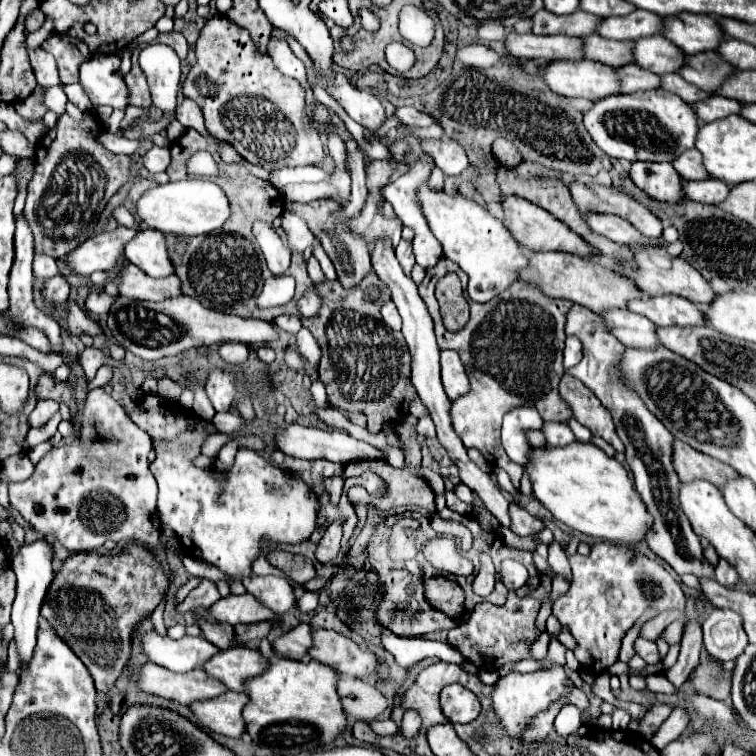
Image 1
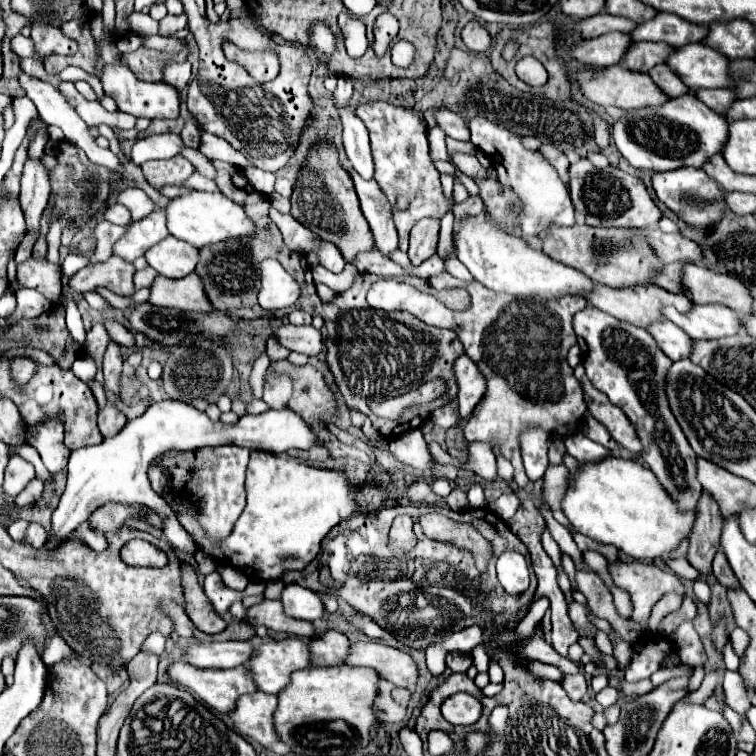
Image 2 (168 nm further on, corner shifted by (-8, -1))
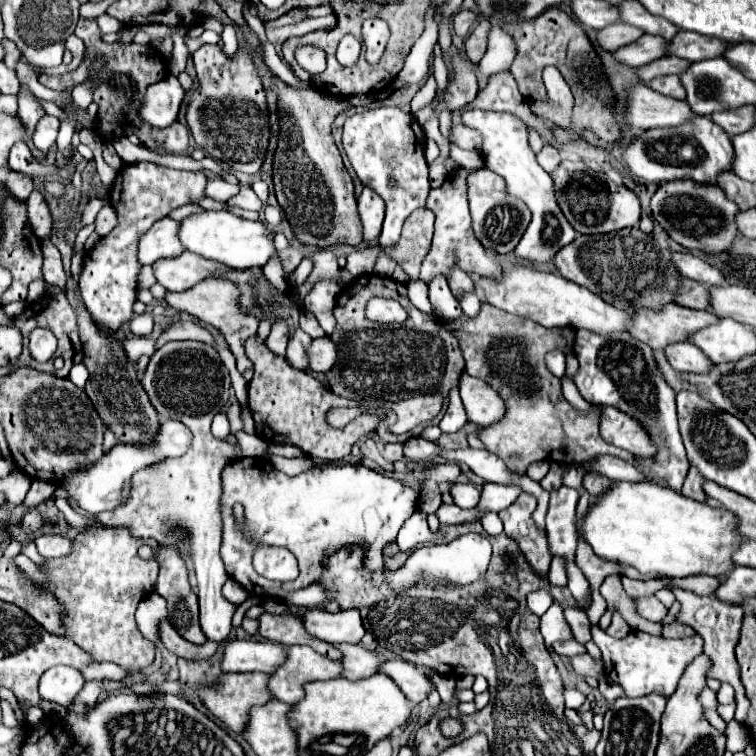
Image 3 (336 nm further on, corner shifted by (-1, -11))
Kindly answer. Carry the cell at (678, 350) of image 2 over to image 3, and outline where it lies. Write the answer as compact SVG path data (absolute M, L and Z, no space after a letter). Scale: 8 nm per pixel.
M689 342L669 344L667 348L663 348L663 354L677 372L707 372L713 366L713 362Z

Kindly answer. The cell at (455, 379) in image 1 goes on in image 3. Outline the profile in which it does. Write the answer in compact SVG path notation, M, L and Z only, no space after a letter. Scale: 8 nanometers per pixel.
M463 374L459 382L459 392L461 392L461 400L469 422L477 426L489 426L501 420L503 416L501 396L497 396L497 392L481 378Z

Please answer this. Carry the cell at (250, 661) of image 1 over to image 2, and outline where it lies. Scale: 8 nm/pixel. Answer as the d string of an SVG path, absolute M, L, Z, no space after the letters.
M296 636L286 640L266 640L256 646L254 656L246 664L252 672L258 690L266 694L278 694L284 684L290 682L290 674L300 668L308 668L308 644Z

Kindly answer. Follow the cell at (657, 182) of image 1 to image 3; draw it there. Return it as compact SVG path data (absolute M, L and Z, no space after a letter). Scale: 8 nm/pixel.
M689 180L661 184L651 198L651 210L665 232L687 250L703 250L707 254L723 252L729 246L729 240L733 240L737 234L735 214L739 208L727 200L727 196L715 184L699 184Z

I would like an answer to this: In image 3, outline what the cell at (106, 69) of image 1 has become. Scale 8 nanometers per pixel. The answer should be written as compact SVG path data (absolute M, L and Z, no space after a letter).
M169 74L169 78L163 78L161 82L155 82L147 88L137 108L137 114L141 116L143 122L155 128L165 128L177 120L177 112L183 96L185 92L179 80L173 74Z

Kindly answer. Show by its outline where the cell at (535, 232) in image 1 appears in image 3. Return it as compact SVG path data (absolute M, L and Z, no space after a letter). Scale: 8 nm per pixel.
M625 228L605 236L577 236L571 244L561 248L553 258L559 274L579 286L589 288L591 292L599 294L605 302L619 310L633 310L633 308L661 308L673 302L673 294L677 288L679 272L673 268L671 250L659 248L657 240L651 234L641 232L639 228Z

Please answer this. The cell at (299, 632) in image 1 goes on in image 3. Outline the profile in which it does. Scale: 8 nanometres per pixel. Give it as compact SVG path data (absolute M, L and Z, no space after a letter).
M337 644L337 650L343 654L343 678L347 680L369 678L377 672L377 664L381 664L373 652L355 644Z

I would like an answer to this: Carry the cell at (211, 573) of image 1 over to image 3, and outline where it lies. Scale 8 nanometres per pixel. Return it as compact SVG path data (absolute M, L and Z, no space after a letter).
M229 578L225 584L223 584L223 596L233 602L233 604L243 604L247 600L247 590L241 588L241 584L237 584L233 578Z

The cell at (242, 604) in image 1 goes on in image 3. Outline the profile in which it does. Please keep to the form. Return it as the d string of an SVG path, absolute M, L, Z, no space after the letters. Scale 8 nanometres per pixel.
M263 612L259 616L259 634L265 640L271 640L271 642L277 642L277 644L283 644L283 646L305 644L305 646L311 646L315 652L319 652L325 658L331 658L331 660L339 660L341 658L341 652L337 652L337 648L333 644L317 640L315 636L311 636L303 628L301 618L295 616L295 614L277 616L277 614Z

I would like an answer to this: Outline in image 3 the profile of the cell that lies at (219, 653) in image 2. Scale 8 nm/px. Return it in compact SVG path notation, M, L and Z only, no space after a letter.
M231 640L221 654L223 672L275 672L283 660L285 646L257 640Z

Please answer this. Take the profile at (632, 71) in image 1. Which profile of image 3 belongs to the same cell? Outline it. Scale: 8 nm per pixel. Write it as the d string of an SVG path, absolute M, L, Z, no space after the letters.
M657 76L649 82L649 88L653 88L659 94L671 96L675 100L685 100L685 90L681 88L679 76Z

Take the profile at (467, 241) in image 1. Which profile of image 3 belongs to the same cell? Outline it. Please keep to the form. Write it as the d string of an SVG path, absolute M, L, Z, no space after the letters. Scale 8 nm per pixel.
M513 264L511 268L503 268L499 278L485 278L485 276L471 276L475 288L479 288L485 300L505 312L525 316L535 320L545 328L553 326L571 326L571 328L587 328L597 334L625 330L629 324L629 314L617 310L615 306L607 304L601 296L593 294L591 290L565 280L553 272L541 272L529 264Z

